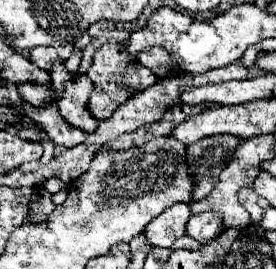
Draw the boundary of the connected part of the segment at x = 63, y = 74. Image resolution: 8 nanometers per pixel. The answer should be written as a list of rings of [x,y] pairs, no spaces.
[[[57,62],[57,66],[53,66],[53,70],[49,70],[49,76],[51,79],[52,88],[57,91],[61,84],[65,82],[71,82],[71,74],[69,70],[65,68],[63,62]]]

